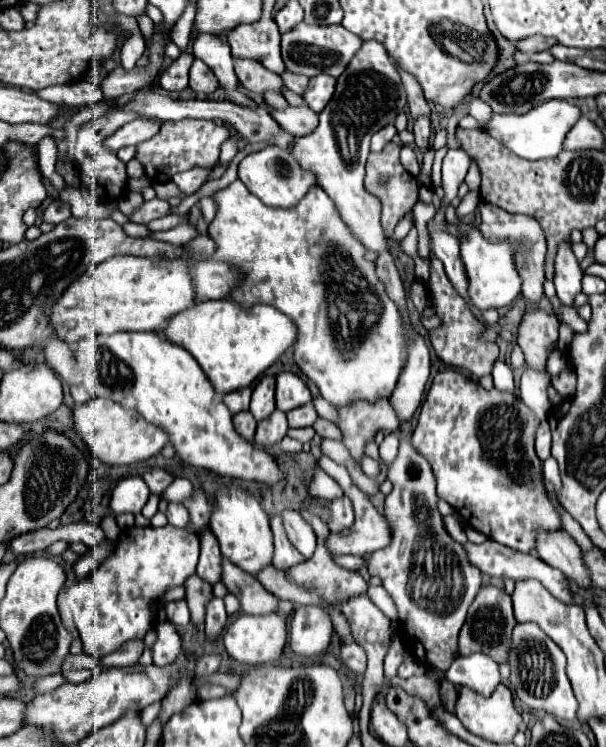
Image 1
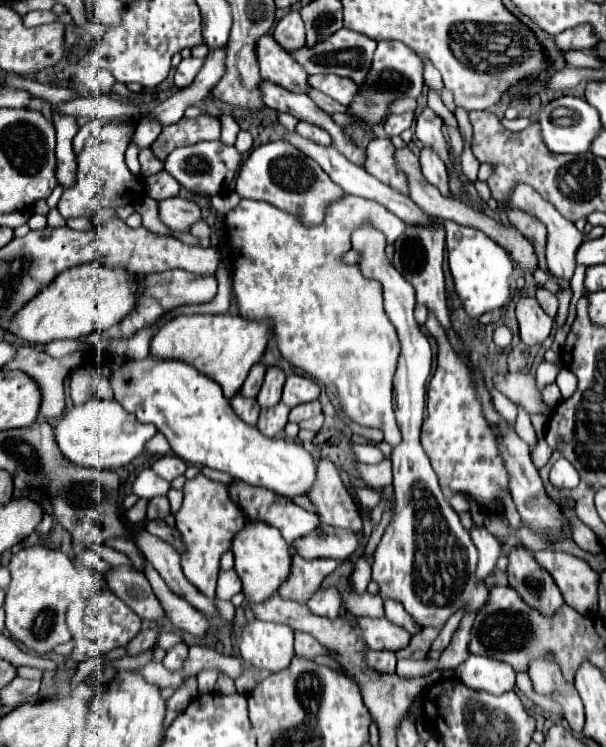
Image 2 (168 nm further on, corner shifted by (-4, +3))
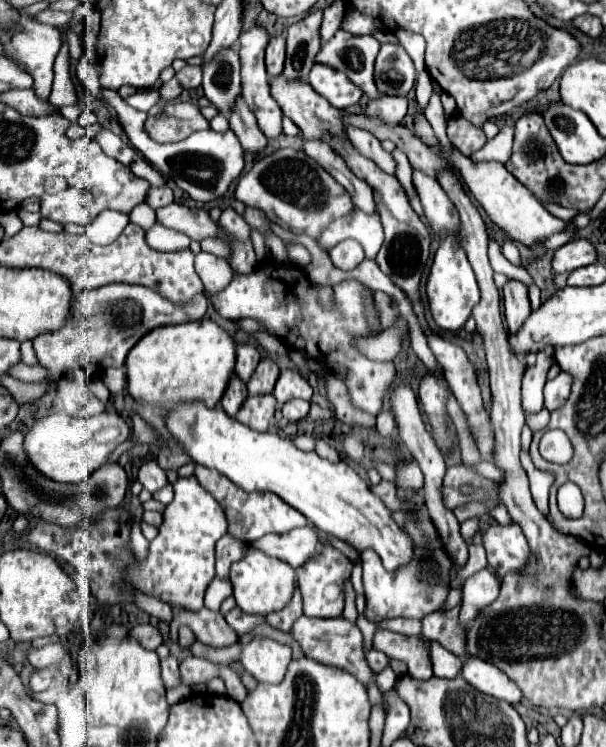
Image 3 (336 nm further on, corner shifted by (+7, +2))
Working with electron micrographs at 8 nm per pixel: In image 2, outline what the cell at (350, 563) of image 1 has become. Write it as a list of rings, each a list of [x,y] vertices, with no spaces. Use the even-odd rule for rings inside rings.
[[[293,554],[293,570],[289,580],[281,586],[279,596],[307,604],[307,600],[319,590],[325,576],[335,568],[335,560],[303,560],[301,556]]]

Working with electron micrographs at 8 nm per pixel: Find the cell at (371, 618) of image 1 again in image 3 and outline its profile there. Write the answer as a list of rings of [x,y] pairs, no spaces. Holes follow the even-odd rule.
[[[378,629],[372,639],[372,649],[378,649],[388,657],[404,661],[408,665],[408,675],[414,679],[432,677],[432,665],[428,653],[418,637],[406,637],[406,635]]]

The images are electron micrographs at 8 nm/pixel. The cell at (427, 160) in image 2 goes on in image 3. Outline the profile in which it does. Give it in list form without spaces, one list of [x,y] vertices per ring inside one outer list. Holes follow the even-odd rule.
[[[414,169],[412,181],[420,195],[420,201],[422,201],[430,227],[436,233],[448,229],[456,235],[456,241],[458,241],[458,227],[460,227],[458,213],[456,213],[456,207],[452,205],[452,201],[448,199],[448,195],[444,193],[444,189],[440,187],[440,183],[434,177],[422,173],[420,169]]]

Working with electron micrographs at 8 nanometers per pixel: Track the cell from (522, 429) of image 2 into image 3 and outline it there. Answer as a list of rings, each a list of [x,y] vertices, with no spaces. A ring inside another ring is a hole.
[[[524,449],[520,452],[520,462],[527,473],[528,479],[530,479],[530,491],[532,491],[536,507],[542,513],[548,513],[548,493],[550,493],[550,487],[554,485],[554,473],[552,471],[540,471],[540,469],[536,469],[532,465],[528,451],[524,451]]]

